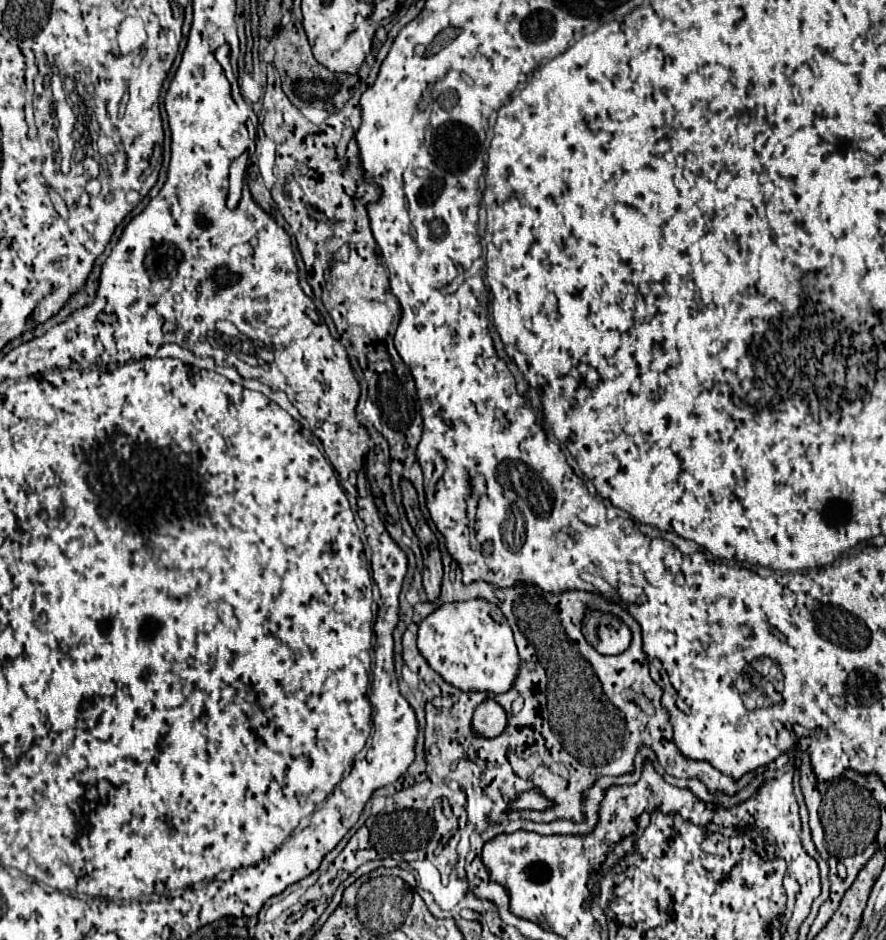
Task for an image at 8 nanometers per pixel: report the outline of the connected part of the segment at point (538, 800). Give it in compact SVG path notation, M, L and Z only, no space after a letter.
M531 789L531 791L525 791L521 793L513 803L511 803L511 809L547 809L551 807L553 803L549 799L545 799L537 789Z

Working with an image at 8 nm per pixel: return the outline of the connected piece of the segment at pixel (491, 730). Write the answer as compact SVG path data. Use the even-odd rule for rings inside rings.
M485 699L485 703L481 703L475 709L473 729L475 729L477 735L481 735L481 737L497 737L497 735L503 733L505 725L507 725L507 713L497 701Z

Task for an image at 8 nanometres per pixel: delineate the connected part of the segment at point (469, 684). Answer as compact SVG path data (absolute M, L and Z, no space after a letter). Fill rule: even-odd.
M487 599L443 603L419 623L417 645L431 669L461 691L505 693L517 677L519 657L513 631L501 609Z

